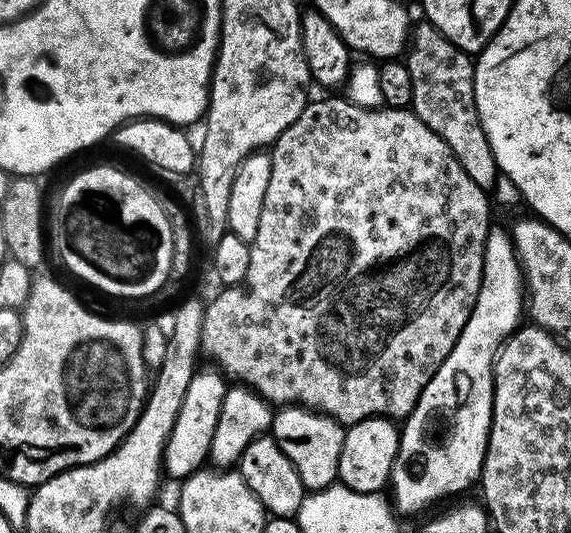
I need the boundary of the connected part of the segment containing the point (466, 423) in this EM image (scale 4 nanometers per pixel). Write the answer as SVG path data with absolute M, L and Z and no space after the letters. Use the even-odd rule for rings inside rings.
M492 228L488 231L484 249L484 279L478 292L478 300L474 304L474 312L470 312L470 320L466 320L466 328L462 328L462 336L458 336L450 356L442 360L438 372L434 372L434 376L426 384L414 412L402 422L400 450L392 465L390 479L390 498L401 515L416 514L419 510L426 509L431 502L438 501L439 498L448 498L451 494L462 493L471 482L473 485L479 479L480 471L484 469L484 457L488 451L488 437L492 427L492 401L494 400L492 373L496 352L521 325L526 314L524 271L520 269L516 251L512 248L509 231L496 229Z

